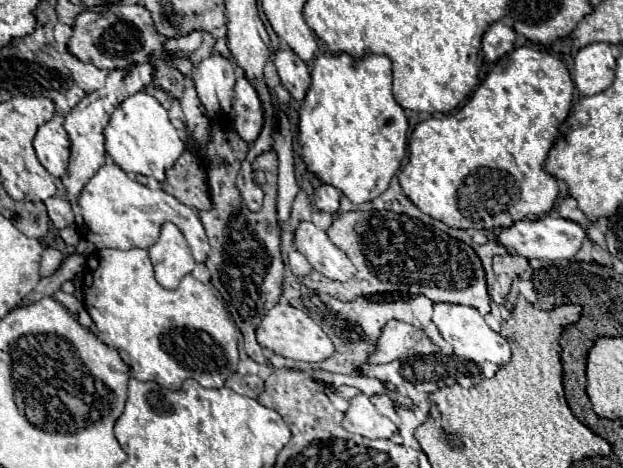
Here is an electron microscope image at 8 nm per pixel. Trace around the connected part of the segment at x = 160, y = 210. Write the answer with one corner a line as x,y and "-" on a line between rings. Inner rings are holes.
105,154
103,167
87,181
79,199
73,201
71,207
75,213
77,231
87,241
95,243
97,249
105,249
105,247
111,247
111,249
141,247
141,249
147,249
157,241
161,225
165,221
171,221
185,235
189,249
191,249
197,263
203,263
211,251
205,229
203,229
197,213
191,207
183,205
181,201
177,201
173,195
165,193
163,189
153,191
153,189
129,179
127,173
123,169
119,169
111,156
107,154

